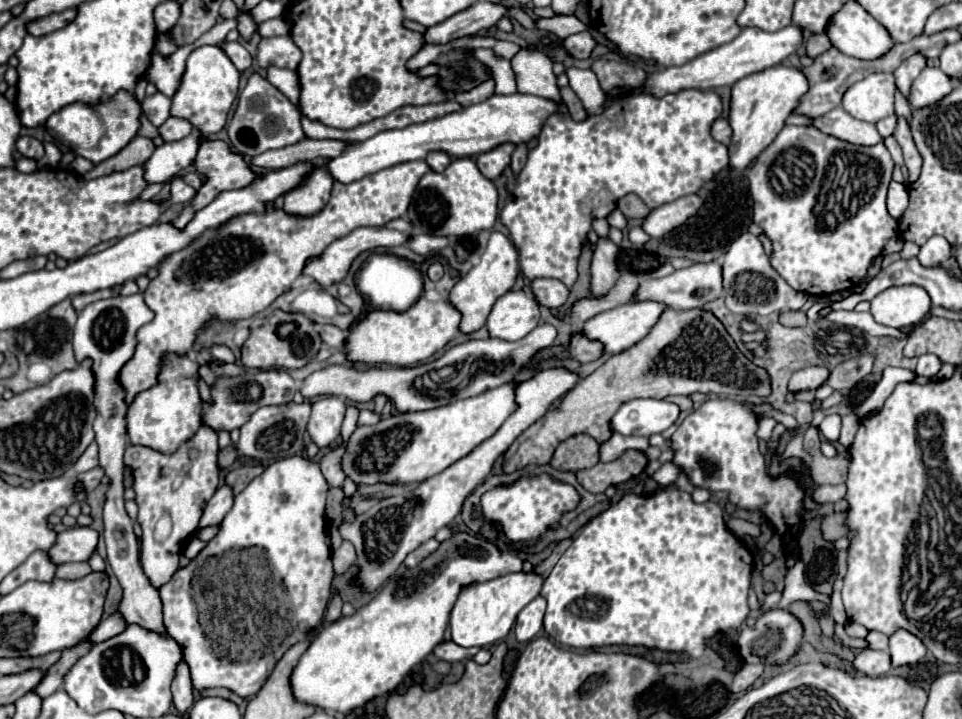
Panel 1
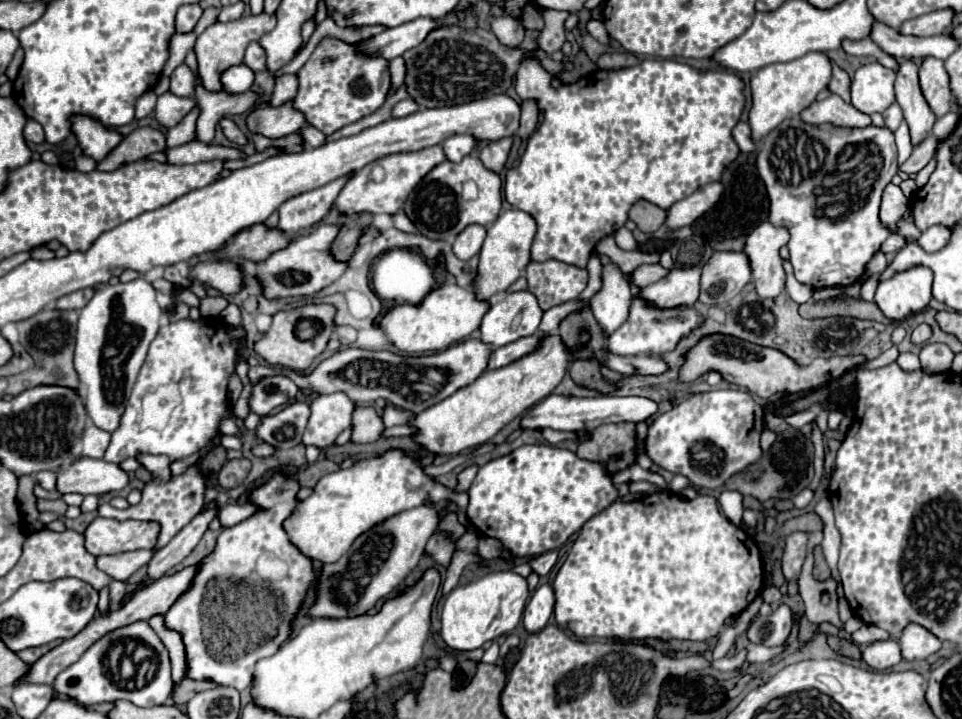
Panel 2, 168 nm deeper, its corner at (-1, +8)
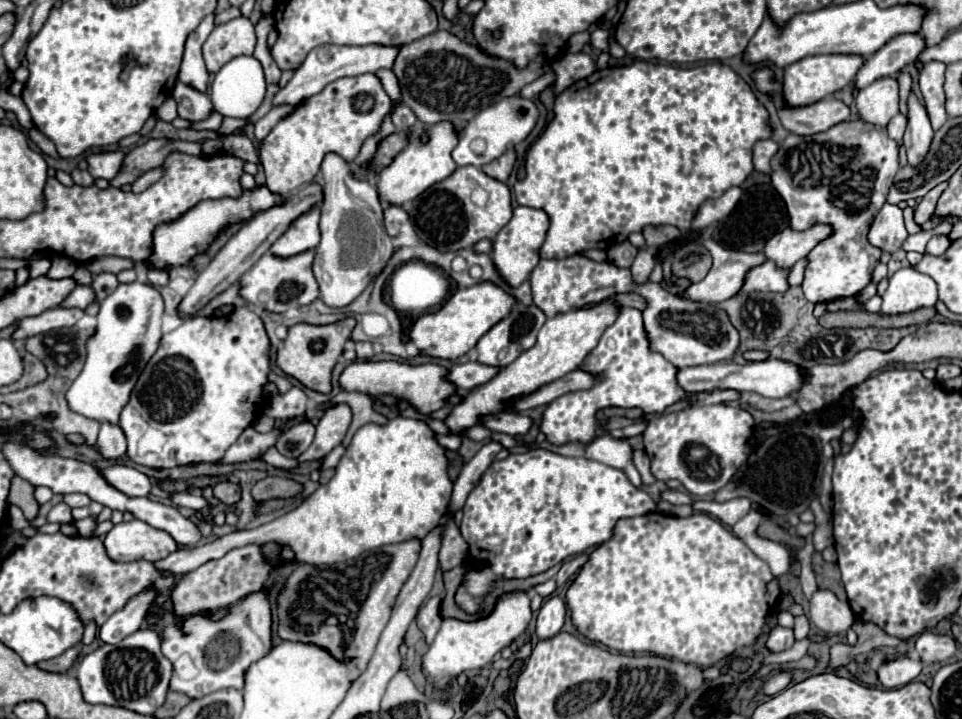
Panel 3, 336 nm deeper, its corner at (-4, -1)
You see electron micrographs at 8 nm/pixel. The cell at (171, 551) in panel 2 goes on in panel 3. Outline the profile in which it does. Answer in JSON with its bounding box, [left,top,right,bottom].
[99,590,155,644]

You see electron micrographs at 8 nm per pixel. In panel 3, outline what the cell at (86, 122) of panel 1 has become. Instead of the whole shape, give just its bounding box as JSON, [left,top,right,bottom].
[87,150,125,180]

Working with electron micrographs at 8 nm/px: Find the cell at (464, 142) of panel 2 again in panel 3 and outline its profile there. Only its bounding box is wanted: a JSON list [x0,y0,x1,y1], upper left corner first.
[453,94,539,166]

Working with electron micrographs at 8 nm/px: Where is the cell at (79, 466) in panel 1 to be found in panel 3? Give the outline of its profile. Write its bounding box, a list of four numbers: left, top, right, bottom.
[95,424,127,460]

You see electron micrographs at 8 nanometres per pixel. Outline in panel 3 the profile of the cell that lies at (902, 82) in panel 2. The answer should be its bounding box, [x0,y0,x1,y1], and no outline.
[903,92,933,166]

